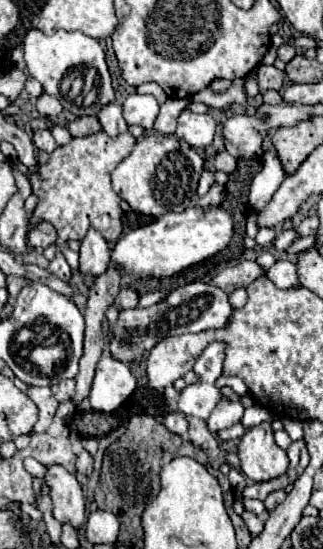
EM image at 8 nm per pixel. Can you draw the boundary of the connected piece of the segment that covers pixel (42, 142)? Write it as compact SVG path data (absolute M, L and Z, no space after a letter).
M50 130L34 132L34 134L32 134L32 140L34 140L34 146L36 146L38 150L44 150L44 152L52 152L52 150L58 146L58 144L56 144L56 140L52 138Z

